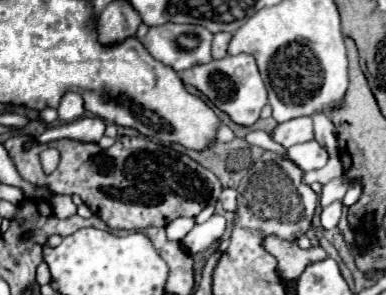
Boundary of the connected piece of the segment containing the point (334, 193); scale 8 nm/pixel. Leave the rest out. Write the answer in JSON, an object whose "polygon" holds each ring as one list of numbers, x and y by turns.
{"polygon":[[333,178,331,182,327,182,327,184,323,186,321,194,319,194,319,206,325,208,325,206,329,206,331,202,341,200,341,198,345,196,345,192,347,192,347,186,349,186,349,184,347,184,345,178]]}

